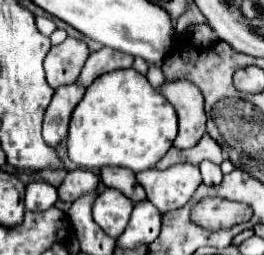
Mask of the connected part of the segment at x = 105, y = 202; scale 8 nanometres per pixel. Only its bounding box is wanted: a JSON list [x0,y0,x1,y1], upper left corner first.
[93,189,135,239]

